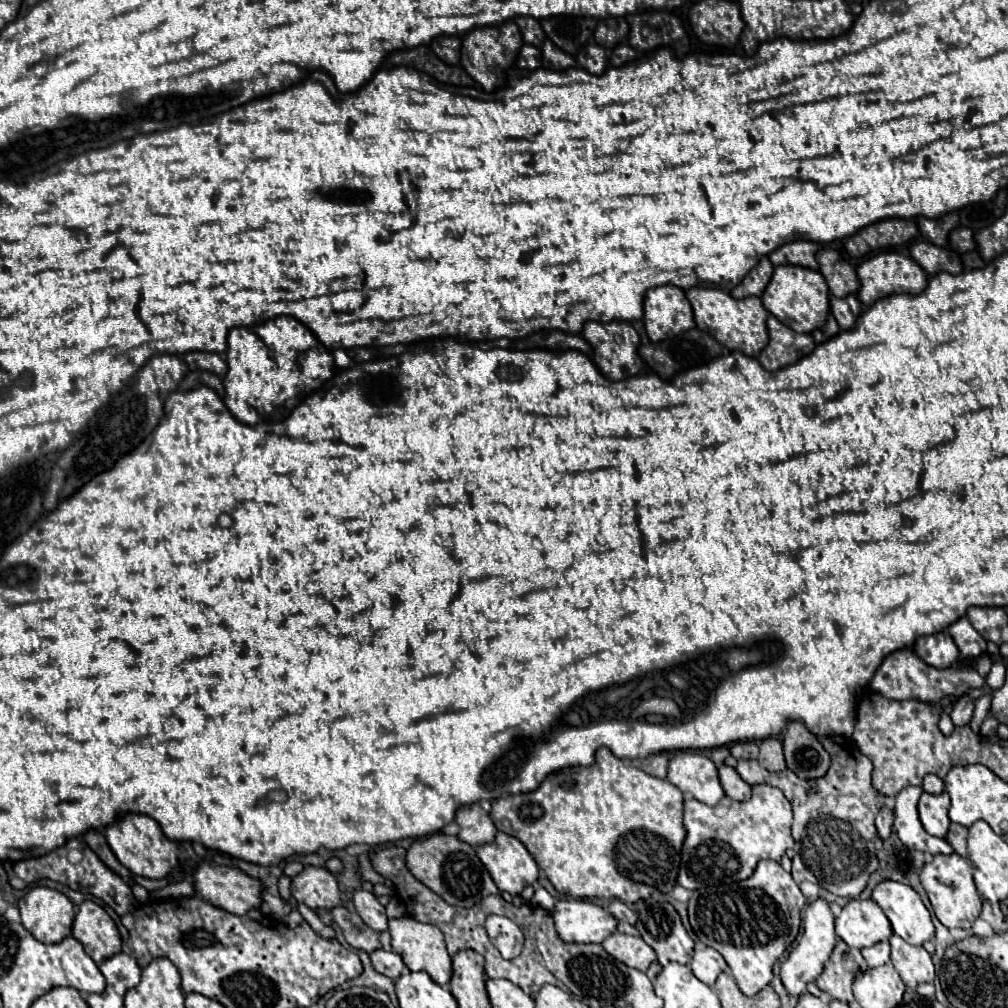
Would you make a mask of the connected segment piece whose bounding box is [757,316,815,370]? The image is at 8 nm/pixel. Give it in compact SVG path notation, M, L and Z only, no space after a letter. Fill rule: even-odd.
M769 316L769 344L757 356L763 368L779 370L783 366L795 364L797 360L809 356L815 348L813 338L807 334L795 334L789 326L781 324L775 316ZM807 348L807 350L805 350Z

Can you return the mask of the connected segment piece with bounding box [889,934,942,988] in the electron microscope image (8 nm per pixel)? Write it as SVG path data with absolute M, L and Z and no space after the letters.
M895 934L889 938L889 942L891 942L891 962L899 972L901 980L909 988L915 988L921 982L933 982L935 968L941 968L942 958L939 964L931 962L931 956L923 946L911 946L901 936Z

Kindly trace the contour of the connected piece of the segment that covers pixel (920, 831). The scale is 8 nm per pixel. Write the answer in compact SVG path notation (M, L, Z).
M911 786L911 788L901 790L899 796L895 798L895 824L893 824L893 828L899 836L899 840L907 848L929 852L933 856L953 854L953 848L943 838L935 838L935 836L927 834L925 828L921 826L919 812L917 812L917 804L921 794L923 794L923 788Z

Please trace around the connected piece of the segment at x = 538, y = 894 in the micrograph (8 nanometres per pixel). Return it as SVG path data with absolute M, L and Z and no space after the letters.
M535 886L535 894L531 898L531 906L537 906L537 908L543 908L543 910L551 912L551 908L555 906L555 900L553 900L553 896L545 888Z

